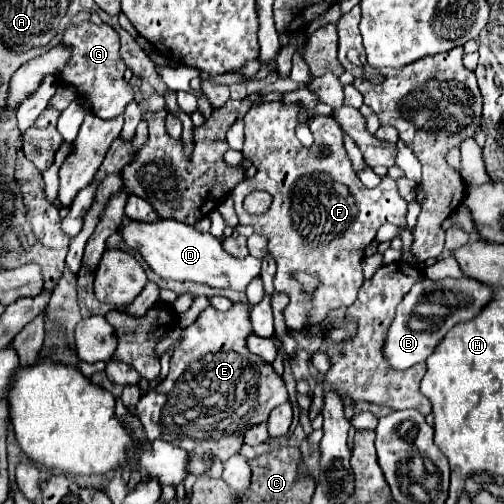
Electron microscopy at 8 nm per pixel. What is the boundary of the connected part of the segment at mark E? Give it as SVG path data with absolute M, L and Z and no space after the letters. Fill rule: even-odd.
M235 302L231 310L219 312L213 306L205 308L199 318L187 328L185 338L171 356L171 368L165 380L161 380L147 396L143 396L135 408L137 418L141 420L147 440L167 440L183 450L191 450L191 472L199 476L203 472L203 454L211 450L219 460L229 460L239 454L245 438L245 430L255 424L261 424L269 418L269 412L287 402L287 386L283 378L273 370L271 364L265 364L261 356L249 352L245 338L251 332L247 328L247 306Z

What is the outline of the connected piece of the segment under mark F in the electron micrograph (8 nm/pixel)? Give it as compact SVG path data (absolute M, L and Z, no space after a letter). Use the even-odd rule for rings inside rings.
M261 102L249 108L249 112L243 118L245 144L241 152L245 152L245 156L253 160L257 174L249 180L243 180L231 190L239 224L251 224L257 234L269 240L267 250L277 262L277 272L273 278L275 290L285 292L291 300L283 312L287 328L291 330L303 330L307 324L319 324L327 318L333 321L340 317L341 310L349 308L357 300L357 292L363 284L361 260L363 260L365 248L373 242L379 226L387 222L395 226L405 224L405 212L407 212L407 202L401 198L397 190L397 182L393 178L383 176L381 184L373 190L361 184L347 156L347 150L343 144L343 132L333 118L317 116L309 120L309 128L315 136L315 142L311 148L305 148L295 136L295 126L299 124L297 112L299 108L295 104L283 104L283 102ZM253 190L267 190L273 196L273 204L269 212L263 216L249 216L243 210L243 198ZM297 272L305 272L319 278L319 286L315 288L313 294L301 292L301 284L293 280Z

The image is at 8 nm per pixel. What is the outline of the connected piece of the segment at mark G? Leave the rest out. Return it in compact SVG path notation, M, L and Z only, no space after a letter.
M81 22L69 26L61 42L73 46L73 54L71 60L57 72L57 80L63 84L77 86L81 98L89 102L91 112L95 116L105 120L119 116L125 110L125 106L133 100L133 88L124 80L127 67L119 58L119 34L107 24L95 26L93 22Z

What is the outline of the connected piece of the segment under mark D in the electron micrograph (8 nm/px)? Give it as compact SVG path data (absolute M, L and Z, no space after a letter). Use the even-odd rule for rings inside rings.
M127 220L127 222L119 224L117 232L123 236L123 242L129 248L141 252L143 260L161 278L193 280L193 282L203 282L203 284L219 286L219 288L245 290L247 284L261 272L259 258L247 256L243 260L237 260L223 250L223 246L217 238L213 238L211 234L199 234L193 226L181 224L177 220L157 220L157 222L149 222L149 224L137 222L137 220Z

